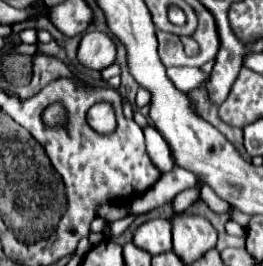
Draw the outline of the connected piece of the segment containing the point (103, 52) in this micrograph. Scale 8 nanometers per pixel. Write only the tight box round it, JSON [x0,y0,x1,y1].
[76,32,116,70]

